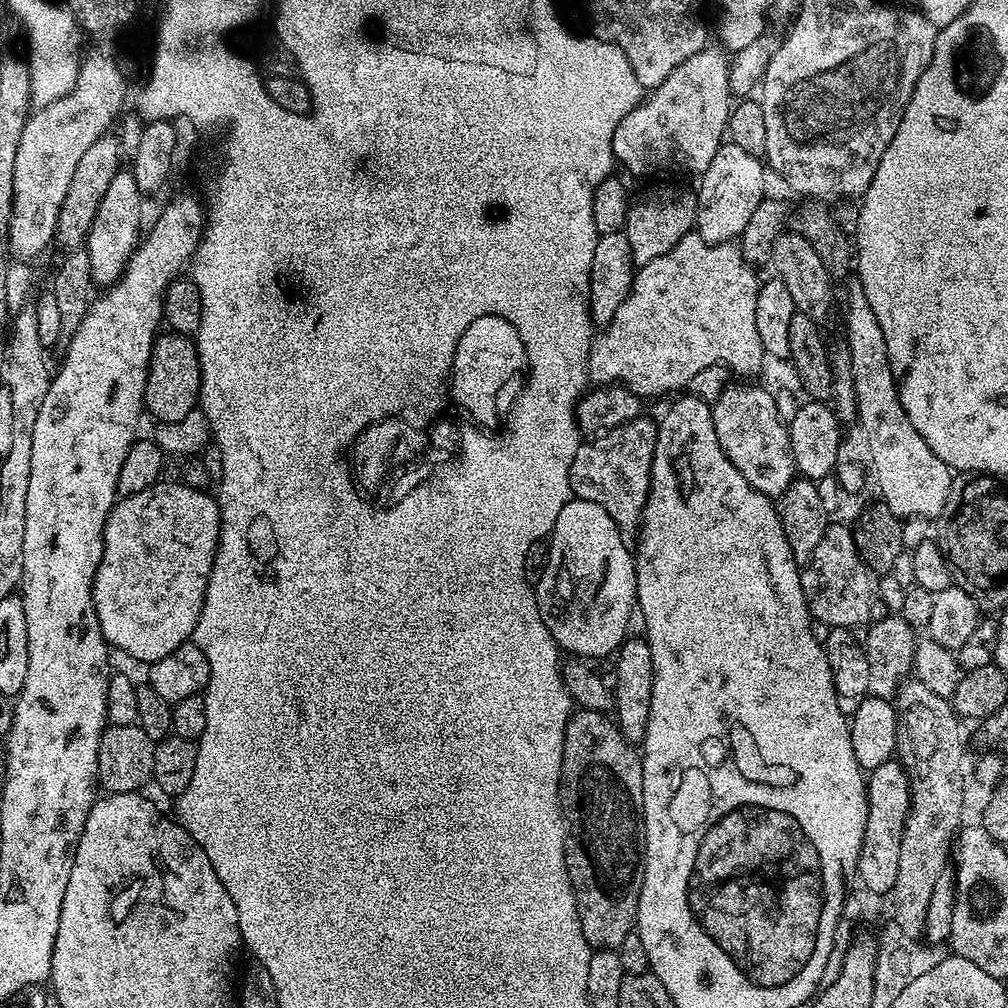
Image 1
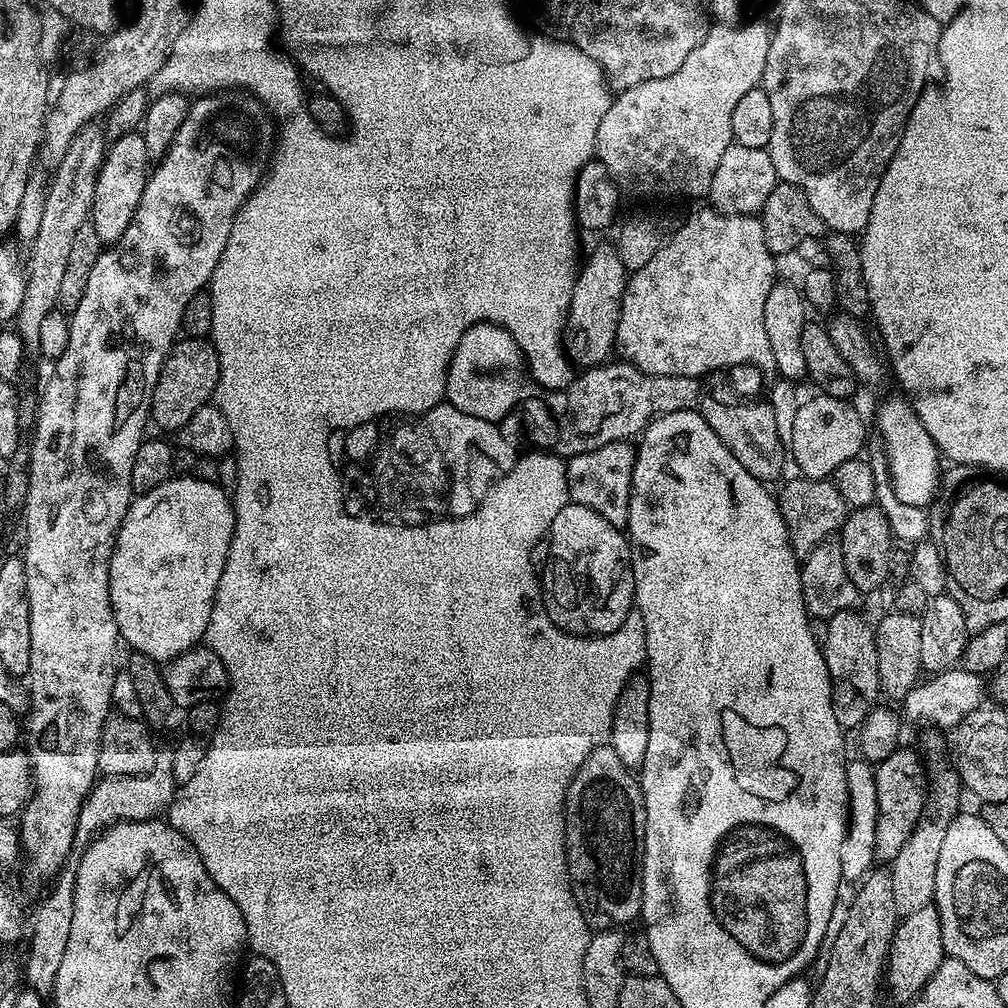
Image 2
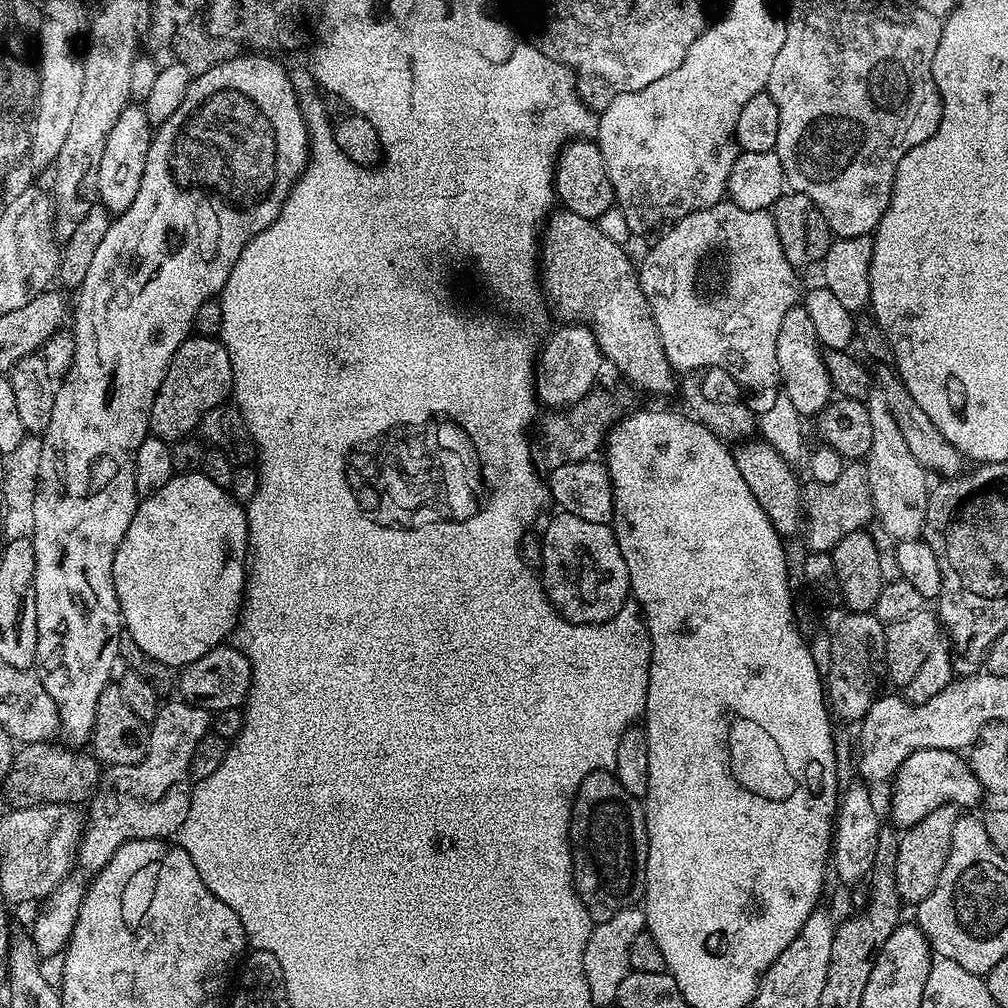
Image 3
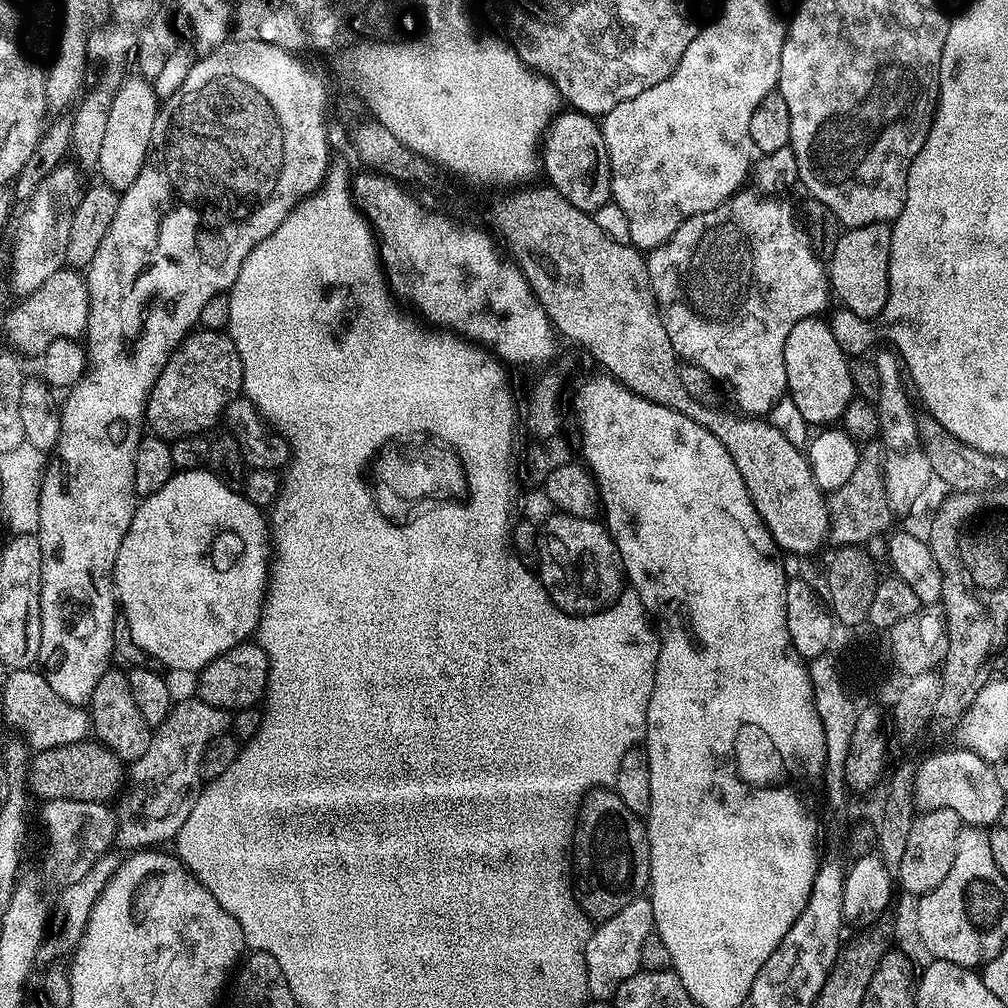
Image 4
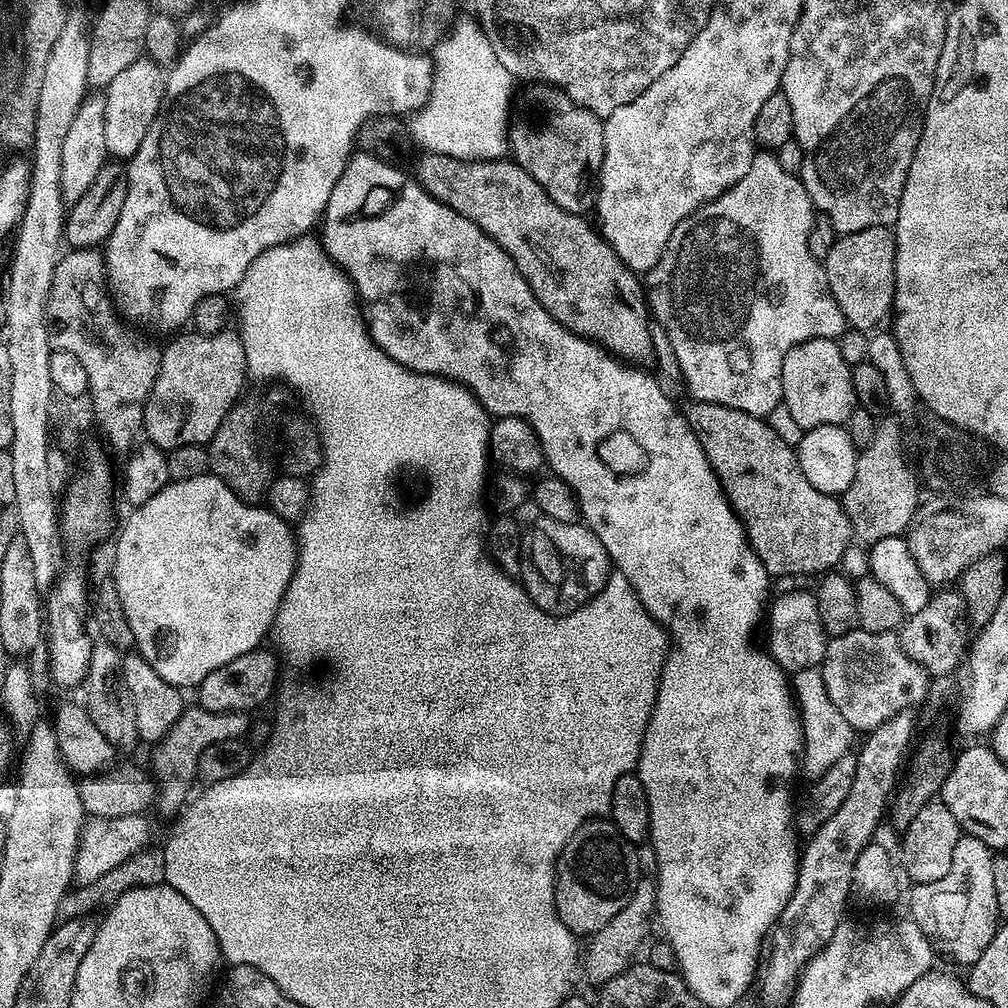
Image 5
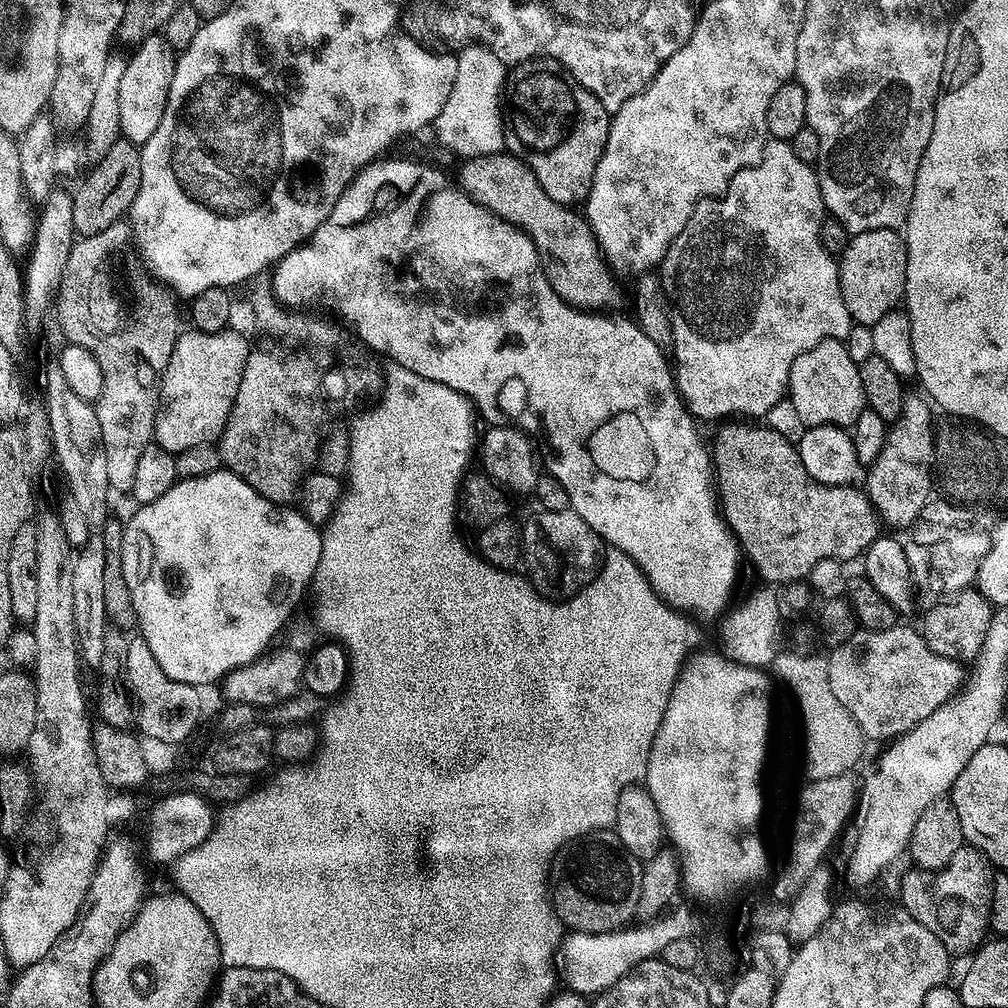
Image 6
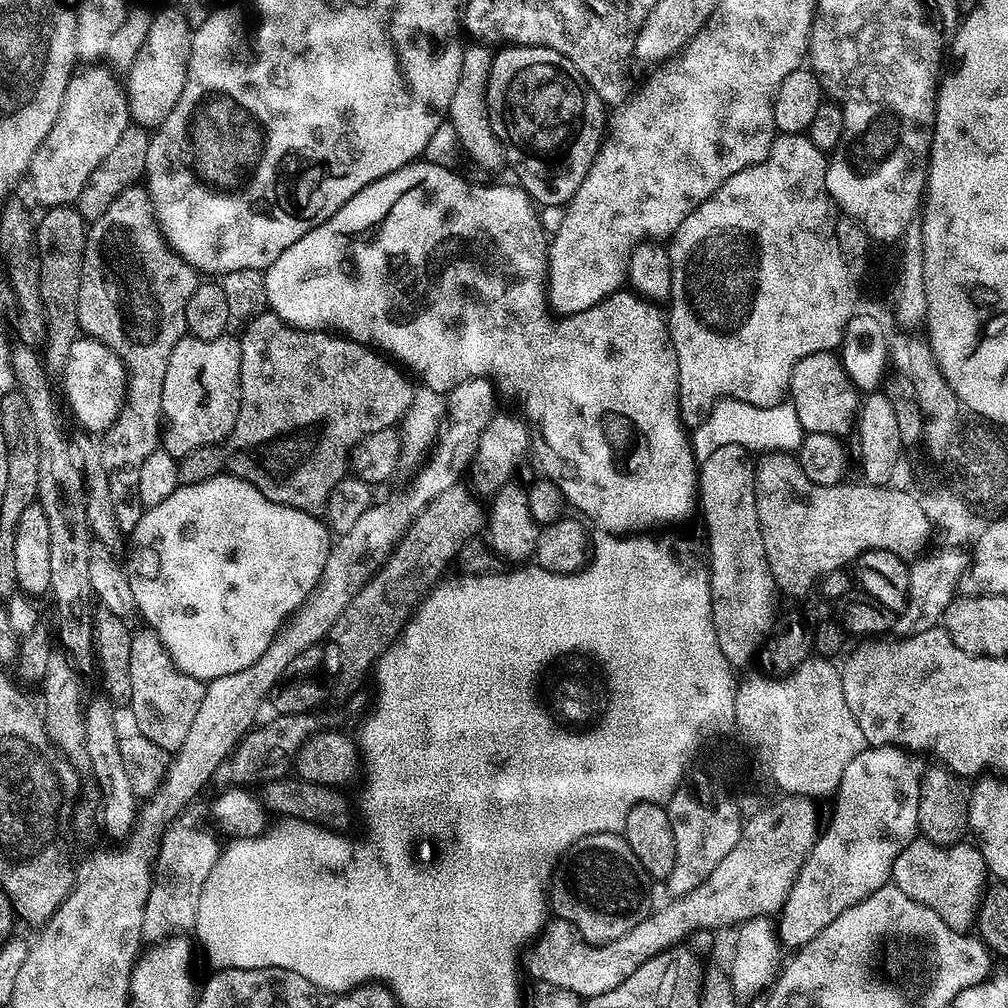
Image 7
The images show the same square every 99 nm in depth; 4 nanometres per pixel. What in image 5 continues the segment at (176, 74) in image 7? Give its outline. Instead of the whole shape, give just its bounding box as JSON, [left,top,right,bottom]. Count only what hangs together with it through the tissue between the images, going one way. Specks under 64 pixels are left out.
[103,58,166,158]

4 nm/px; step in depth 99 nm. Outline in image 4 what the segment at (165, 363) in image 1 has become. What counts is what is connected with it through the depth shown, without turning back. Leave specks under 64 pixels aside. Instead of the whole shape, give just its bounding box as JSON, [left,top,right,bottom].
[146,331,244,442]

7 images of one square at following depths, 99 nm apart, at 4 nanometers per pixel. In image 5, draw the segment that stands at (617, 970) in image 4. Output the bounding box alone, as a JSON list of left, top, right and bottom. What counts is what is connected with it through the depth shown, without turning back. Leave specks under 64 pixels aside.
[582,879,656,986]

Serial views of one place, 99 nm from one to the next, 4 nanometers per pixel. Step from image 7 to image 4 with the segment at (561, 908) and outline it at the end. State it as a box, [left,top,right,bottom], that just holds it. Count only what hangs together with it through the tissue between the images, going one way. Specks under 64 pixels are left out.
[570,787,649,920]

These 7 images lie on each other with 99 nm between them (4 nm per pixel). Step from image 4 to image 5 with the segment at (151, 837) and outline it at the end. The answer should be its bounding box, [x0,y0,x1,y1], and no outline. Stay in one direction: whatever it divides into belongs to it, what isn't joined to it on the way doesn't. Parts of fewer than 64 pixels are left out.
[154,704,252,809]

